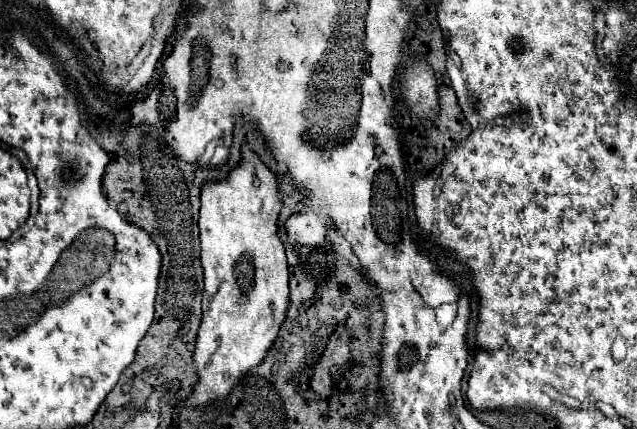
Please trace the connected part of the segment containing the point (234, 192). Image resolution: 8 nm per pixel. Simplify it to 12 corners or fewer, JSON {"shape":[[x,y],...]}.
{"shape":[[247,148],[201,190],[187,408],[227,398],[289,308],[275,176]]}

